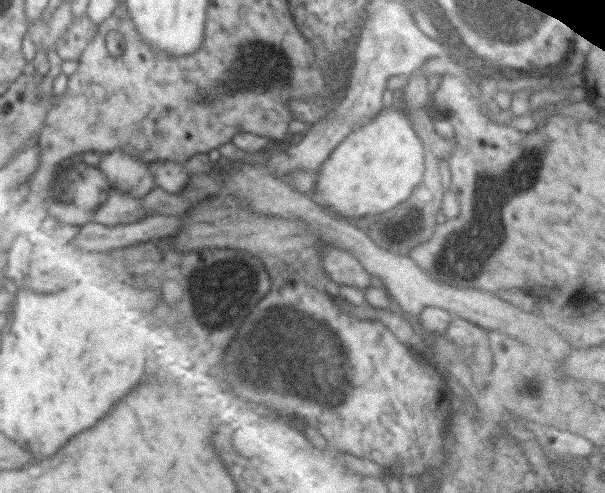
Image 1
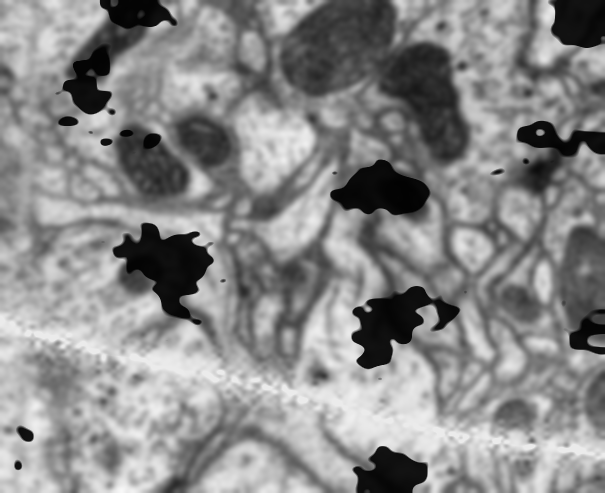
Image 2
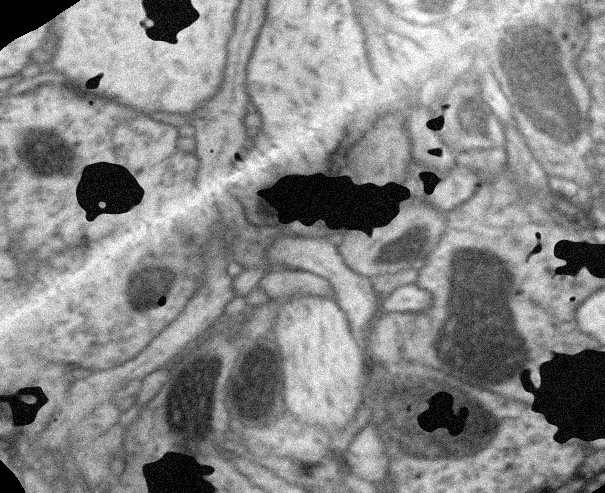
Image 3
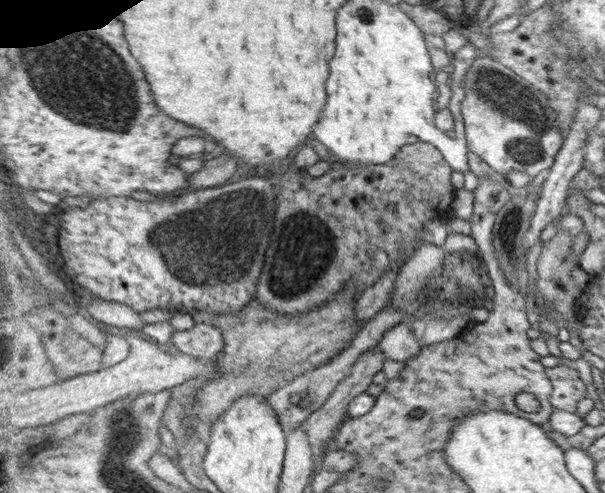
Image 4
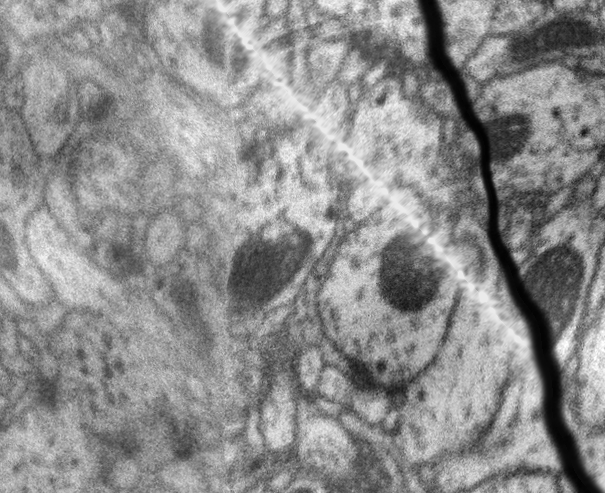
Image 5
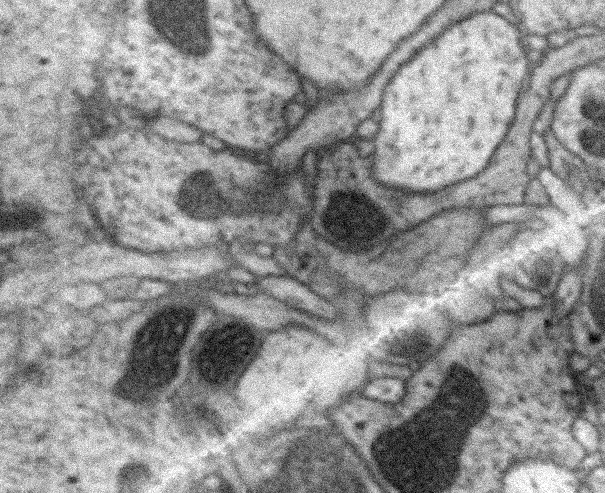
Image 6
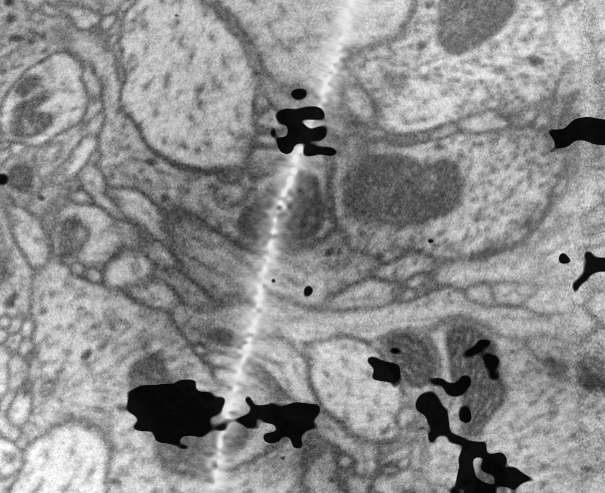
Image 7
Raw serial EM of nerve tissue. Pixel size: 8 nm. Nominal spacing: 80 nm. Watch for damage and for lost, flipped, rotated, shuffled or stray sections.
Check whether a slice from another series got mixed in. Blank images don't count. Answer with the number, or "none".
5

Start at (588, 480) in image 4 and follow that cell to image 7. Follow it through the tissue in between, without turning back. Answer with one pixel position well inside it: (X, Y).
(2, 458)

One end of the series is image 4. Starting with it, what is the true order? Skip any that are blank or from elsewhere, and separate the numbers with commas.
4, 1, 7, 6, 3, 2

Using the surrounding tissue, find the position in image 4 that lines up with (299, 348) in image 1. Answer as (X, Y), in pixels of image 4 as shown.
(201, 248)

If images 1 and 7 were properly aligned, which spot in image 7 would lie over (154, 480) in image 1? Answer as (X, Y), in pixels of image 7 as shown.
(317, 14)

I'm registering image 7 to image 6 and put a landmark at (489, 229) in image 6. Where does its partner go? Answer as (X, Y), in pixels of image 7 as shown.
(136, 211)

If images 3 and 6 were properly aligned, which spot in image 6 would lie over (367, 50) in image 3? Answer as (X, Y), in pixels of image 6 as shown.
(506, 128)

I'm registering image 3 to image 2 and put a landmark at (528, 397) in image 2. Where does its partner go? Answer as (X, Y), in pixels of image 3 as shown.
(448, 3)

